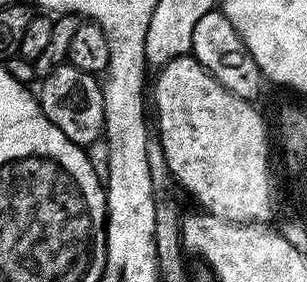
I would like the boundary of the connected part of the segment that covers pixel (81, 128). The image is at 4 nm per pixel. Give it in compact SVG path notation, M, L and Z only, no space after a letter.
M68 65L50 71L39 85L40 109L46 119L50 119L50 123L54 123L54 127L58 127L62 135L66 135L66 139L85 147L101 140L104 131L104 90L93 74L78 71L78 67Z

